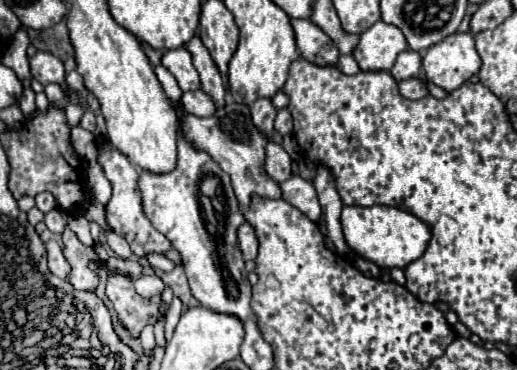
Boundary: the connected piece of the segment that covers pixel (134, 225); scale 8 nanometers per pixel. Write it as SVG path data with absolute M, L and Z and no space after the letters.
M96 137L96 145L98 145L98 163L102 165L108 181L112 183L112 199L106 207L106 219L108 219L108 225L118 233L122 235L130 247L132 247L132 253L138 255L138 257L146 257L150 253L168 253L172 249L172 243L152 227L150 219L146 217L144 209L142 209L142 195L140 195L140 187L138 187L138 169L114 147L110 147L110 143L104 139L104 137Z

